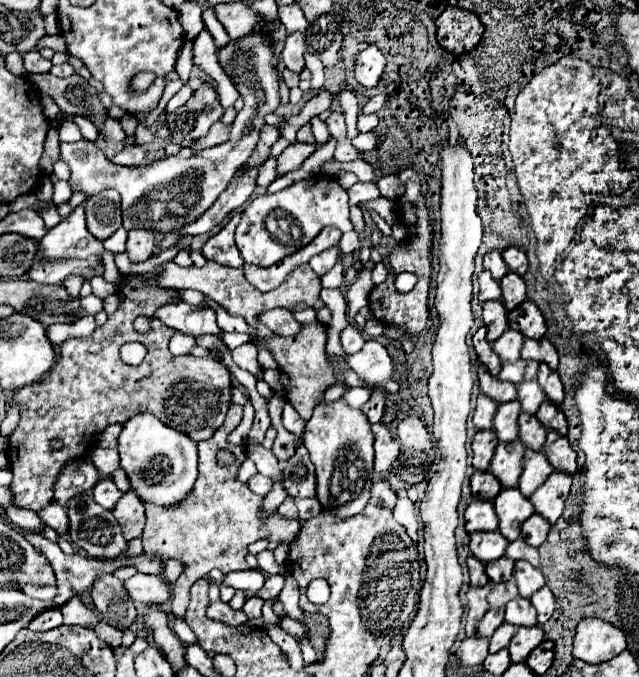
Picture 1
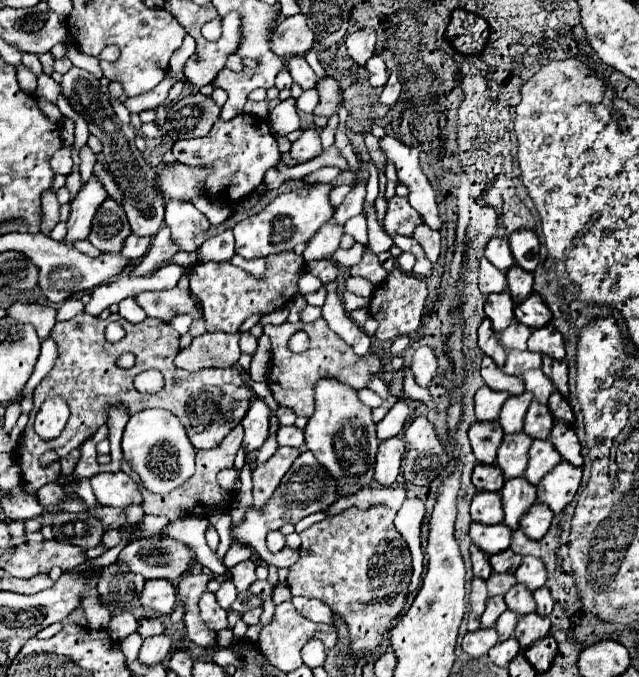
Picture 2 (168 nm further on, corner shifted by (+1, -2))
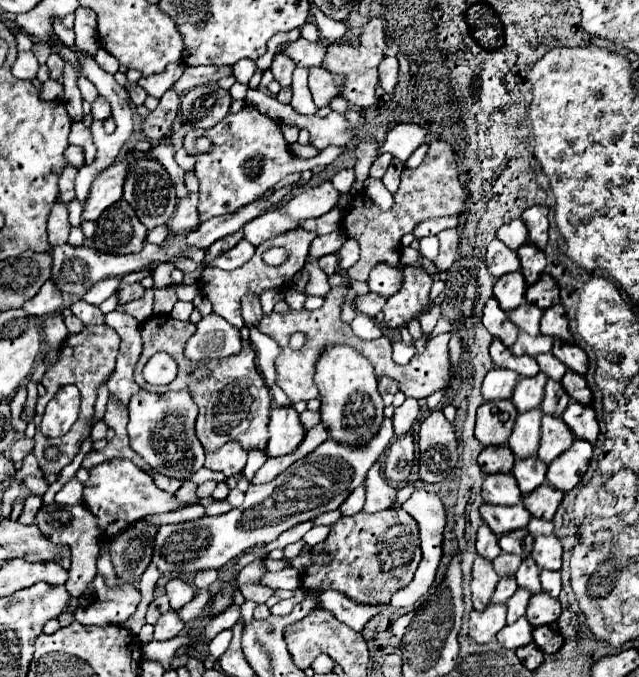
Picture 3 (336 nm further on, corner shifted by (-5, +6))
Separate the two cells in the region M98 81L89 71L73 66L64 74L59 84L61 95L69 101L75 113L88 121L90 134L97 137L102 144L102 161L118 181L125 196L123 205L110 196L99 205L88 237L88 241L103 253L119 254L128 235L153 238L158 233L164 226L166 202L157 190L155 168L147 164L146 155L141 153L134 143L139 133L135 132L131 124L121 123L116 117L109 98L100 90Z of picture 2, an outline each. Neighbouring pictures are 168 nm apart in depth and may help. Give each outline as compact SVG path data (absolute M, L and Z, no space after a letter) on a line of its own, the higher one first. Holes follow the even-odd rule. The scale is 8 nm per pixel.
M73 66L59 83L61 95L69 101L75 113L88 121L90 134L97 137L102 144L102 161L118 181L125 196L122 206L130 224L131 234L153 238L164 226L166 204L157 190L155 168L147 164L146 155L141 153L134 143L139 133L135 132L131 124L121 123L116 117L109 98L100 90L101 85L98 81L89 71Z
M108 196L93 217L88 241L103 253L119 254L130 234L131 228L123 206Z

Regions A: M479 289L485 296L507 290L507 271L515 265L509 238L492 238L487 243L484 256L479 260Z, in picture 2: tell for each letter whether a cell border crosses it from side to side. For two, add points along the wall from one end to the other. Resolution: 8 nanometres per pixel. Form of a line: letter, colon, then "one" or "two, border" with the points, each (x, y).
A: two, border (483, 257), (499, 270), (506, 272)

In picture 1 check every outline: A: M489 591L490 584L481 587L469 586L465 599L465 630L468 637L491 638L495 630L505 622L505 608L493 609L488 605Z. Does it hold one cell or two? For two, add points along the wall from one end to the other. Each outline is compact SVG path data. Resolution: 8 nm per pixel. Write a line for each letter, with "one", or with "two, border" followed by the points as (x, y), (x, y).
A: two, border (489, 607), (476, 625), (476, 635)

